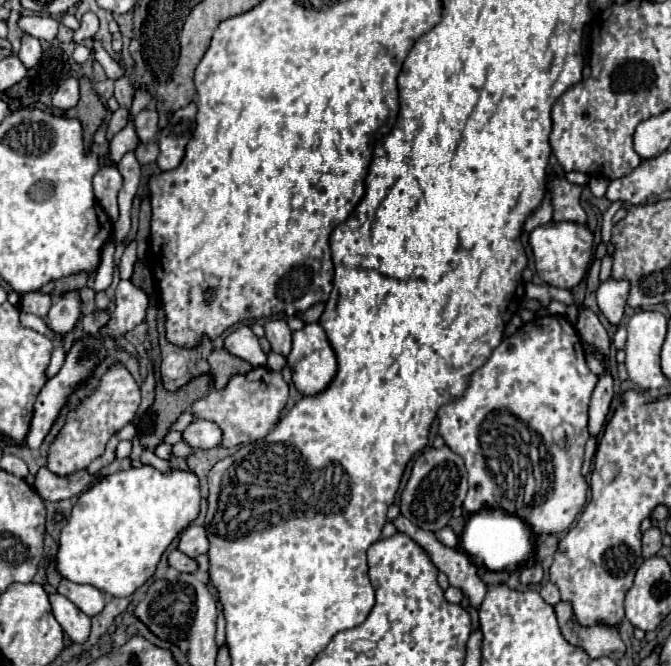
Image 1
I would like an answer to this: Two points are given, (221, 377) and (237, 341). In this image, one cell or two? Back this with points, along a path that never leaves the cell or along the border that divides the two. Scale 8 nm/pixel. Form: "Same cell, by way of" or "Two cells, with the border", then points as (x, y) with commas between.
Two cells, with the border (225, 347), (225, 349), (230, 354), (232, 354), (232, 356), (237, 356), (238, 358), (241, 358), (242, 360), (249, 362), (253, 366), (253, 369)

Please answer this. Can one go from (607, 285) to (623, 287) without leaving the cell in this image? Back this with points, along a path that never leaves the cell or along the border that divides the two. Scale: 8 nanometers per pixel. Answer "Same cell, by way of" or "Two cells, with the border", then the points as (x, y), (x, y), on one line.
Same cell, by way of (615, 289)

